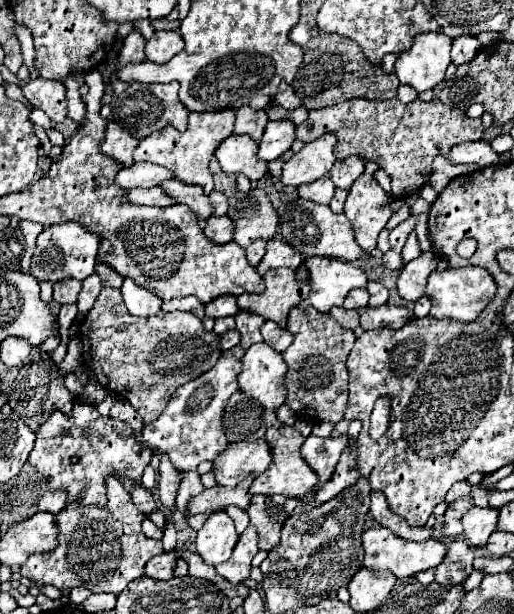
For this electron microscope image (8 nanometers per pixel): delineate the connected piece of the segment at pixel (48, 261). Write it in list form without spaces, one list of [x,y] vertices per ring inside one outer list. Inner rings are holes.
[[[61,222],[45,228],[37,236],[37,248],[31,258],[31,276],[35,276],[39,282],[59,282],[65,278],[85,280],[95,272],[97,264],[97,250],[99,250],[101,238],[93,232],[87,232],[77,222]]]

